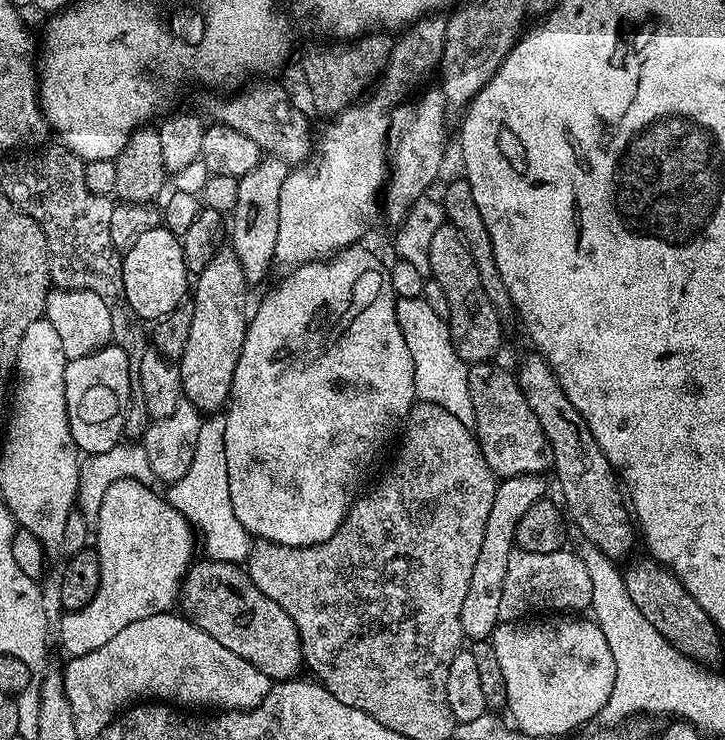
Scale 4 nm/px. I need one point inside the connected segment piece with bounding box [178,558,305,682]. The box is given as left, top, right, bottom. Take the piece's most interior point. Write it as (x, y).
(218, 596)

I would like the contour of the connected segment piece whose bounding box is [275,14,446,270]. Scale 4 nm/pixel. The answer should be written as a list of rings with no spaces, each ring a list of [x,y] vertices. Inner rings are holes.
[[[428,14],[423,18],[415,21],[411,26],[403,29],[401,38],[397,44],[391,45],[388,53],[388,63],[384,65],[382,75],[375,81],[374,87],[367,93],[366,99],[363,102],[357,102],[349,107],[343,108],[342,111],[335,113],[331,117],[332,120],[324,128],[324,133],[319,133],[318,143],[314,148],[314,161],[316,165],[313,168],[304,168],[308,166],[296,166],[289,171],[286,182],[282,182],[282,194],[278,194],[278,242],[276,243],[276,258],[275,263],[285,264],[285,269],[291,270],[300,264],[309,264],[311,260],[322,260],[330,256],[336,255],[344,248],[351,248],[360,240],[372,227],[376,224],[376,219],[381,219],[382,216],[382,193],[384,185],[388,178],[390,171],[390,153],[388,151],[388,122],[392,115],[393,109],[401,103],[409,95],[407,94],[411,88],[419,89],[421,87],[420,79],[423,78],[427,72],[435,73],[437,71],[440,59],[442,58],[442,50],[444,49],[444,39],[446,38],[446,19],[440,14]]]

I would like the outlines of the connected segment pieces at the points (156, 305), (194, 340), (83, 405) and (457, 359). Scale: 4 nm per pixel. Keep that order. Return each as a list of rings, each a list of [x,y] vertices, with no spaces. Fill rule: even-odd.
[[[161,226],[146,230],[146,234],[142,234],[142,238],[138,238],[138,242],[134,242],[134,246],[123,253],[120,265],[128,305],[141,320],[158,321],[170,314],[170,310],[185,303],[190,292],[190,273],[182,254],[180,237],[170,229]]]
[[[225,246],[214,254],[210,266],[195,277],[190,292],[194,306],[194,322],[190,326],[190,338],[186,338],[186,350],[178,361],[184,396],[201,413],[219,413],[232,395],[234,366],[242,354],[242,342],[250,319],[247,292],[250,285],[238,258],[231,247]]]
[[[111,342],[96,352],[65,363],[64,385],[70,434],[81,453],[97,456],[121,443],[125,435],[127,406],[131,402],[131,373],[131,360],[126,350]]]
[[[421,295],[397,299],[396,321],[402,330],[402,338],[406,338],[406,346],[410,346],[410,358],[414,358],[414,386],[417,397],[423,403],[437,404],[442,406],[442,410],[450,410],[450,414],[454,414],[458,422],[475,425],[474,402],[470,398],[468,385],[469,365],[454,350],[447,319],[435,313]]]

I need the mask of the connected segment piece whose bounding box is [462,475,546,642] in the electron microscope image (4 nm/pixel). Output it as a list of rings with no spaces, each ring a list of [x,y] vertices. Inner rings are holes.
[[[543,475],[539,476],[509,476],[497,483],[493,505],[490,506],[489,517],[486,518],[486,529],[482,540],[482,550],[478,550],[478,562],[474,562],[474,575],[470,578],[470,590],[466,590],[466,602],[462,602],[462,630],[469,641],[487,640],[496,625],[501,623],[498,605],[502,603],[502,586],[506,578],[506,570],[510,562],[510,554],[514,551],[514,541],[518,522],[534,502],[545,499]]]

